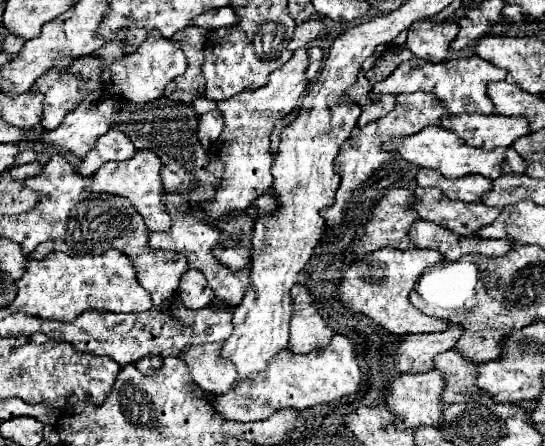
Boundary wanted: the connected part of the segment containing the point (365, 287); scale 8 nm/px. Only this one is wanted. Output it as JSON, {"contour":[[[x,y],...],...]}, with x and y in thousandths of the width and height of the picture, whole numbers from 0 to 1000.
{"contour":[[[697,556],[664,583],[653,583],[631,614],[624,637],[624,673],[646,695],[672,704],[694,731],[712,740],[716,749],[774,749],[774,744],[811,744],[826,726],[811,713],[793,713],[771,700],[752,677],[752,650],[778,610],[778,601],[807,592],[815,574],[793,556],[756,556],[756,561],[723,561]]]}

